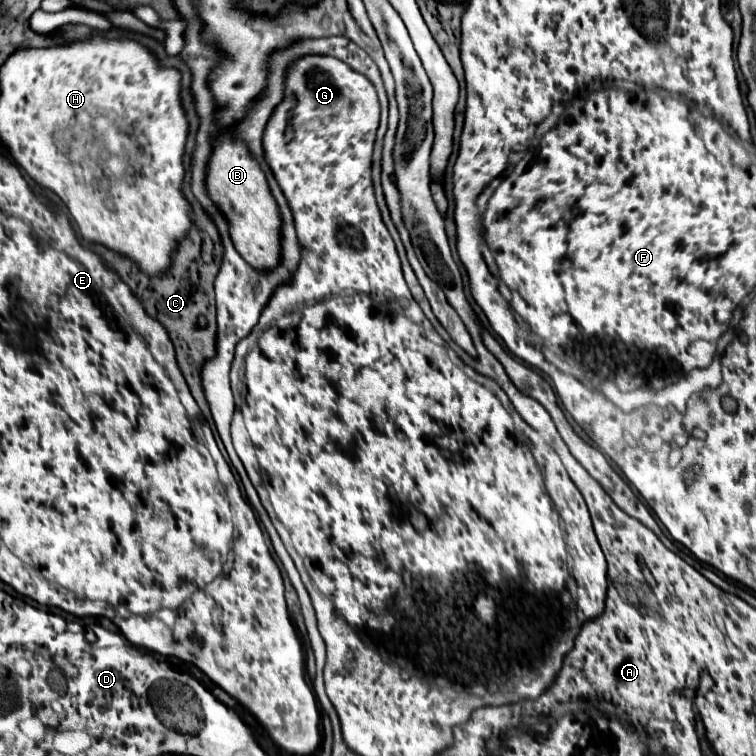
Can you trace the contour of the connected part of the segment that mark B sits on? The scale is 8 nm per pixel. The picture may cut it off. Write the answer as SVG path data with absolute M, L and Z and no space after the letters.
M220 137L208 167L208 191L230 221L232 241L238 253L256 269L272 269L280 259L280 211L268 189L266 177L244 143Z

